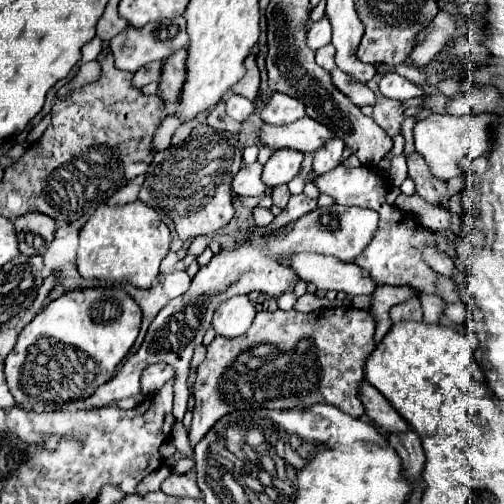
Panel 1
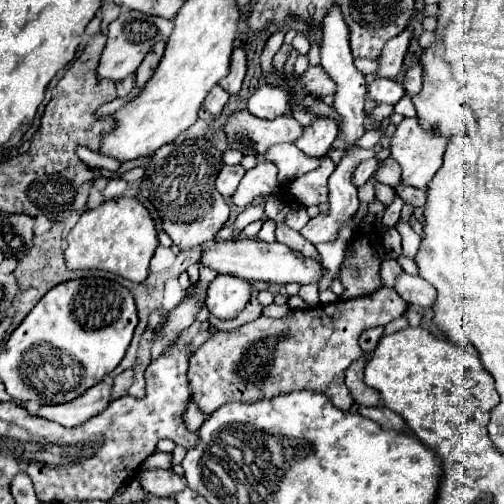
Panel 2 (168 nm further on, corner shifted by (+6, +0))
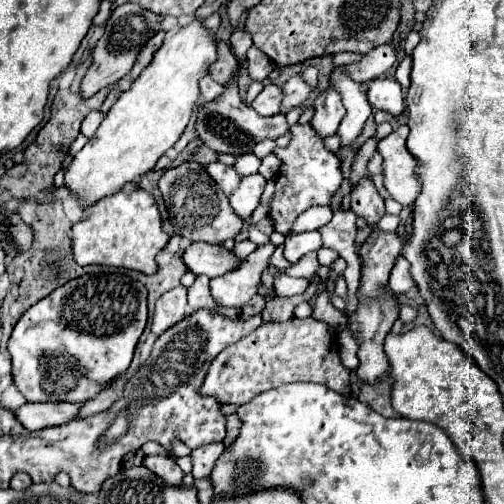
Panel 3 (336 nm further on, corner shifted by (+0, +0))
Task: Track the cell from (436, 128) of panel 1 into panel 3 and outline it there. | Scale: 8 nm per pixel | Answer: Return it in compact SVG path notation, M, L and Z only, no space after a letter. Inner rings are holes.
M400 122L390 136L378 142L378 152L382 152L384 188L402 206L414 204L420 192L420 184L414 176L416 162L406 148L406 138L408 138L408 126Z

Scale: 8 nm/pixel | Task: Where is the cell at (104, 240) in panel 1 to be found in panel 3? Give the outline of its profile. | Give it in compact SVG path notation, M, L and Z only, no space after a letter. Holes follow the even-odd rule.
M146 190L130 194L116 192L86 208L82 220L72 226L72 252L80 266L106 264L144 274L156 272L156 254L166 246L168 234L162 230L162 218L154 196Z

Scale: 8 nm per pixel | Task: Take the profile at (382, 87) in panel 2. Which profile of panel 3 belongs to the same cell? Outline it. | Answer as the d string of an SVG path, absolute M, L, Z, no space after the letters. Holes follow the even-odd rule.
M378 78L368 84L368 102L372 108L388 112L392 116L400 116L406 110L404 94L400 84L394 78Z

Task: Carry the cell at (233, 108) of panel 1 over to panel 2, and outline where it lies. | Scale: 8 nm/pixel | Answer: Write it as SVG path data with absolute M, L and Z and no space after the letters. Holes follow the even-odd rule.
M214 86L214 88L210 90L206 102L204 102L204 108L206 108L210 114L220 116L222 110L224 110L224 106L228 104L228 100L230 100L230 94L224 92L220 86Z

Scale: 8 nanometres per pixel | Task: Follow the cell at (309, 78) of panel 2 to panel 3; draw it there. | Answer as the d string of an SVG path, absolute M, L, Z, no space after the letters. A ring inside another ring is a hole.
M294 76L290 78L284 86L282 86L282 108L280 112L286 114L290 108L296 108L296 106L302 106L306 102L306 98L310 98L312 94L312 88L302 80L302 76Z

